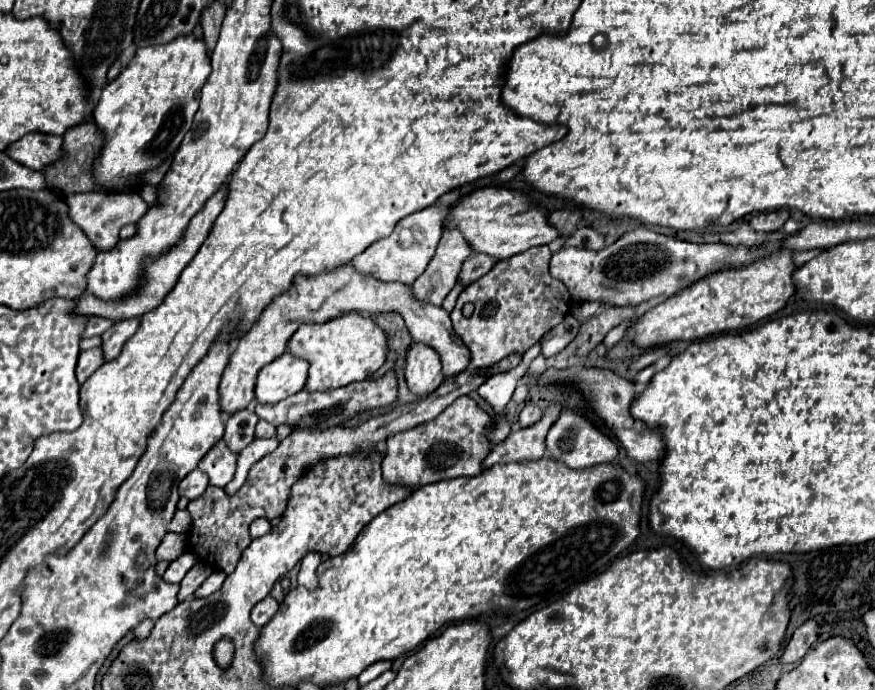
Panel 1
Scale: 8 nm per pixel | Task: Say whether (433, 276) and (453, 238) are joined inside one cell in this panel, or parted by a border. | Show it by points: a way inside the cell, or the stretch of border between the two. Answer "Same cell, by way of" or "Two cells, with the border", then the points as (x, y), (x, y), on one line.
Same cell, by way of (438, 257)

